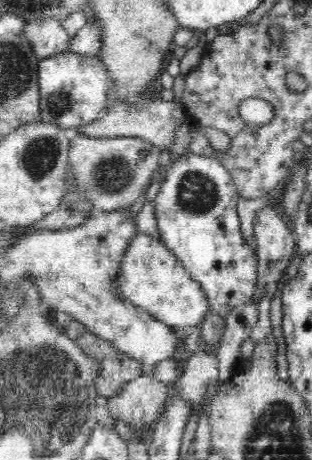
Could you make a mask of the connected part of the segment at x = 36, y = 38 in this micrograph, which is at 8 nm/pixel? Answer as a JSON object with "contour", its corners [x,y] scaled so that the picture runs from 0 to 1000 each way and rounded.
{"contour":[[[183,39],[96,46],[77,57],[74,72],[109,100],[122,130],[205,115],[224,104],[231,85]]]}

